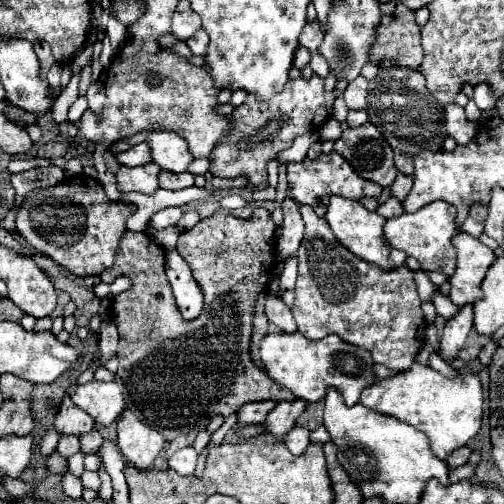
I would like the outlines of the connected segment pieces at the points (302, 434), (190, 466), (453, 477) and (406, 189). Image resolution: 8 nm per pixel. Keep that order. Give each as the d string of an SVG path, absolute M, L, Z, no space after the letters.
M296 425L296 427L292 427L290 433L286 435L284 445L288 447L288 451L290 451L292 455L300 455L300 453L304 453L306 447L310 445L308 435L310 435L310 431L308 431L306 427L298 427L298 425Z
M184 447L168 459L168 465L170 469L178 471L180 475L192 475L196 467L196 459L198 459L198 453L194 451L194 447Z
M463 465L456 469L451 469L449 471L449 481L450 483L456 483L463 479L471 479L475 476L477 465Z
M398 175L396 181L394 181L394 185L392 185L392 195L394 195L396 199L404 201L406 195L410 193L410 189L412 189L412 183L414 183L414 175L410 175L410 177Z

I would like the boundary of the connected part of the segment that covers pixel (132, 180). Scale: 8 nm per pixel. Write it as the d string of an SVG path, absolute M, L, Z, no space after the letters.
M154 163L142 165L142 167L120 167L116 173L118 179L118 191L130 193L138 191L144 195L152 195L160 185L158 185L158 173L162 169Z

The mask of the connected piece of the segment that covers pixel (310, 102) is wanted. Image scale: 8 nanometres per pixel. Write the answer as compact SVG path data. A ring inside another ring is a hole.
M298 77L288 81L284 91L274 95L272 101L256 101L254 95L248 95L244 103L232 111L230 121L234 121L234 129L214 145L208 161L210 173L214 177L246 177L250 185L256 189L264 189L268 185L266 163L276 159L282 149L288 149L298 135L318 131L328 113L324 109L324 81L320 77L312 77L310 81Z

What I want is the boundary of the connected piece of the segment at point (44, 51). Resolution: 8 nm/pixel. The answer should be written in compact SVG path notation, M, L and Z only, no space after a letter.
M34 43L34 51L36 51L36 57L38 57L38 61L40 61L39 77L45 80L50 69L50 65L54 63L54 57L52 57L50 47L48 47L46 43Z

